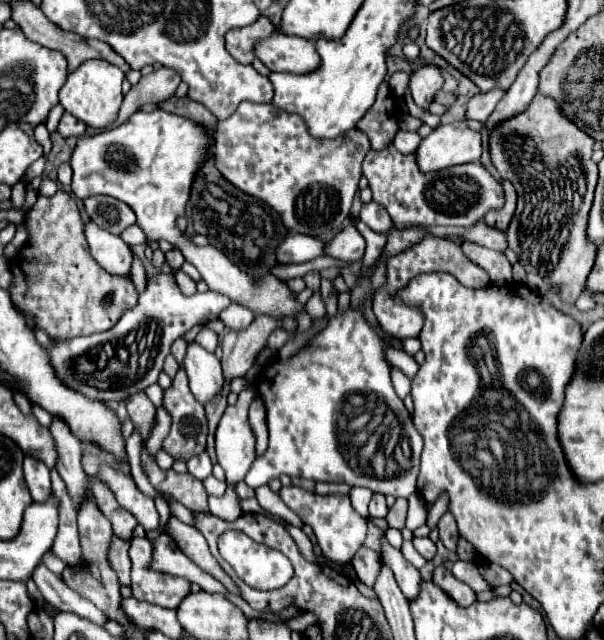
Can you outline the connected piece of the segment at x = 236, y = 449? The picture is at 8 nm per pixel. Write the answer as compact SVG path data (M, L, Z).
M244 390L234 406L228 406L216 430L216 456L226 472L226 482L244 480L256 458L256 436L248 422L248 408L254 400L252 390Z

